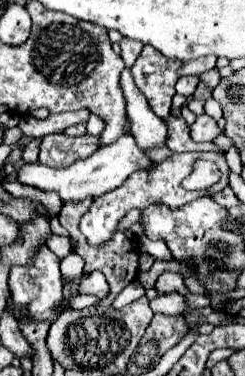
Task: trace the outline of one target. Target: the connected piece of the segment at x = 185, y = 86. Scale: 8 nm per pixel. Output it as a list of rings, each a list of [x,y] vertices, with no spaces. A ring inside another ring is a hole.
[[[183,76],[177,80],[177,94],[191,96],[199,84],[199,76]]]

